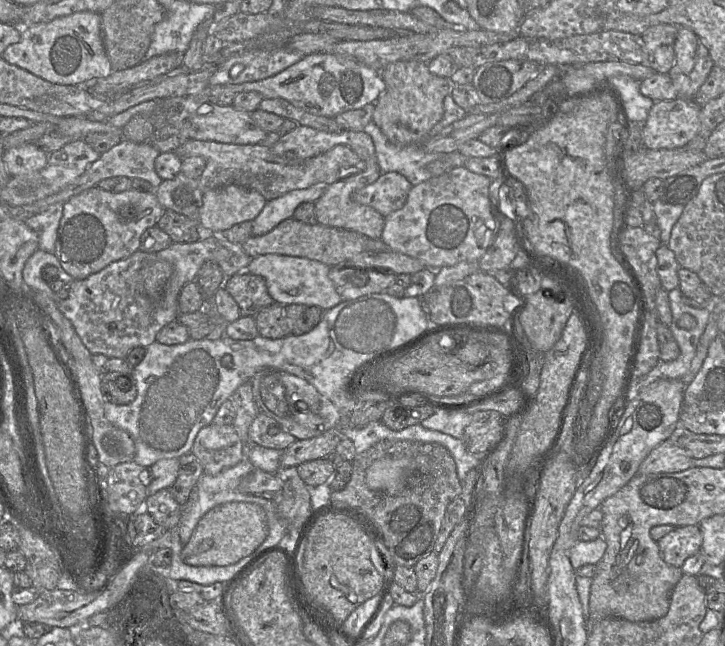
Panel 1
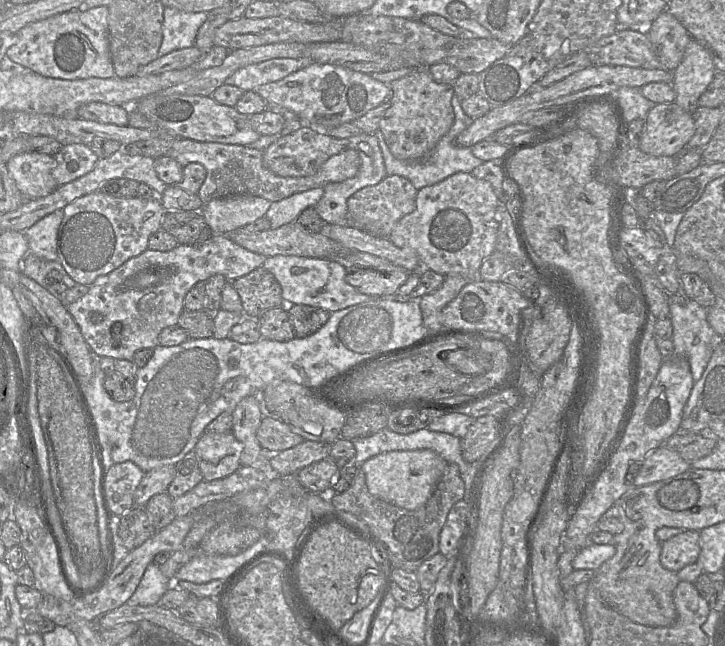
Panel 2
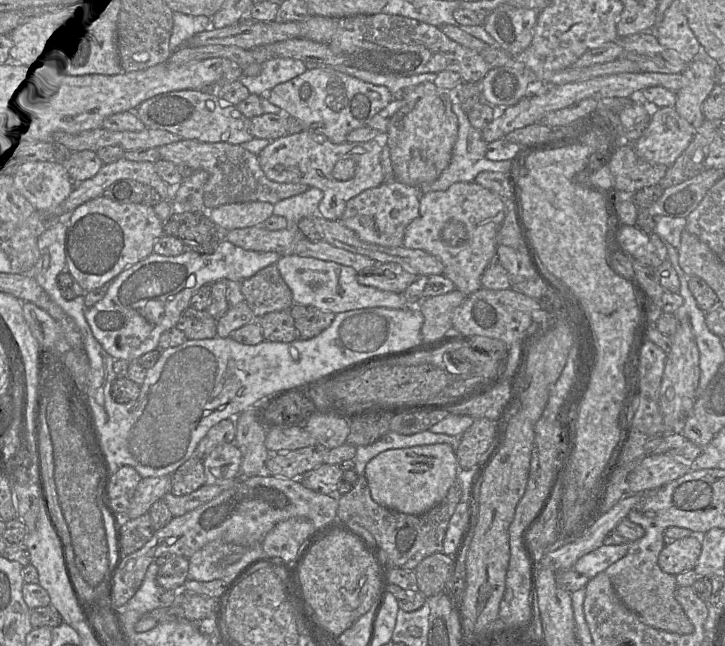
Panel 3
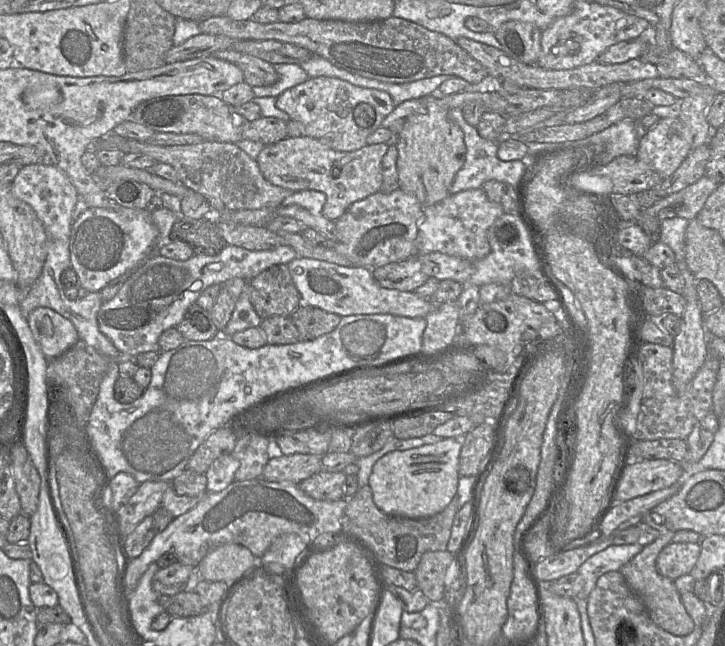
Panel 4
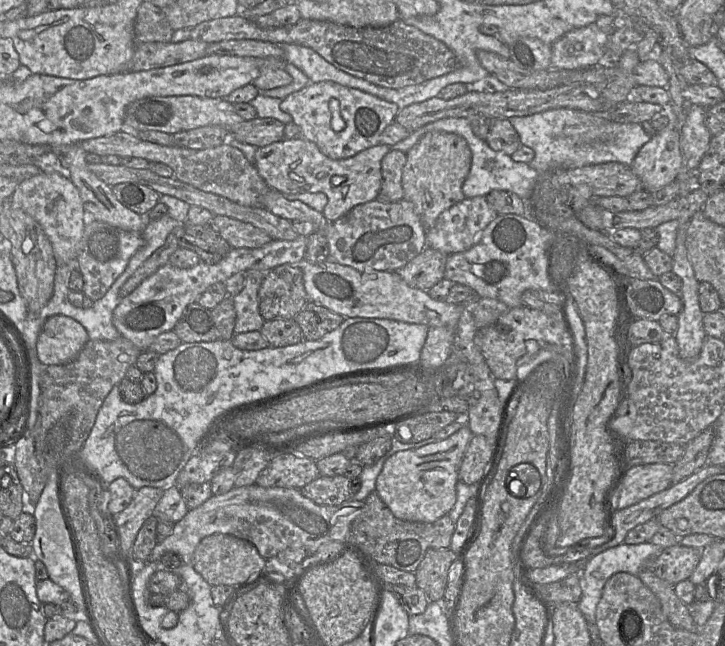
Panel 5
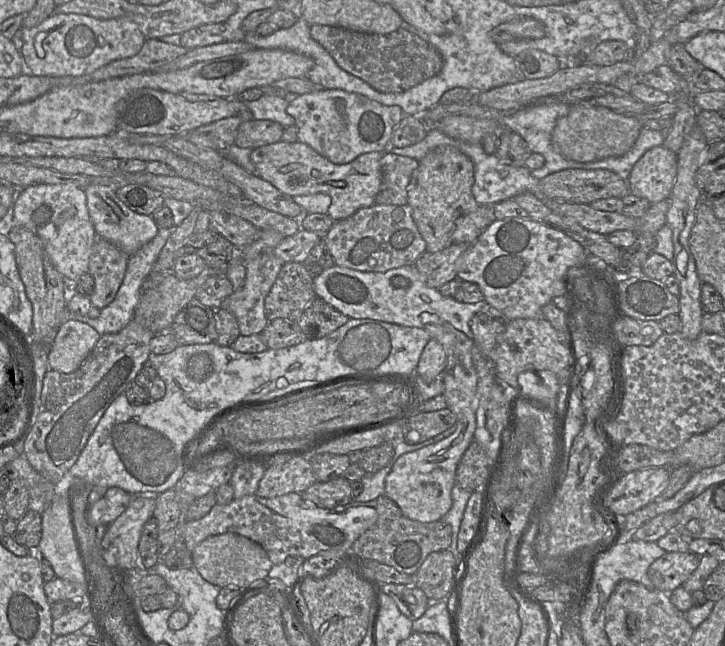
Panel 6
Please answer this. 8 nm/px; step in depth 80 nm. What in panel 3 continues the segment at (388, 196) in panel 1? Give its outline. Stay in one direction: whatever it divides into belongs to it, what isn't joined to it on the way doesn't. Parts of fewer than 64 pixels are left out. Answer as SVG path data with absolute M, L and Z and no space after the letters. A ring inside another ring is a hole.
M398 180L386 181L351 198L340 219L358 237L369 243L386 247L403 246L407 226L419 216L421 190Z

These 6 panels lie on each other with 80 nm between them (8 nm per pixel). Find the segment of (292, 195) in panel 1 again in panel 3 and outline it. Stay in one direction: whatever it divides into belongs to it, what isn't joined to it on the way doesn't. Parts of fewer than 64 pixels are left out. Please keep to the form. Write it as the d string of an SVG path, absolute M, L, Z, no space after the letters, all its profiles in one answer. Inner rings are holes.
M314 187L307 191L274 204L273 215L286 218L290 226L296 226L302 218L318 214L318 206L324 193Z

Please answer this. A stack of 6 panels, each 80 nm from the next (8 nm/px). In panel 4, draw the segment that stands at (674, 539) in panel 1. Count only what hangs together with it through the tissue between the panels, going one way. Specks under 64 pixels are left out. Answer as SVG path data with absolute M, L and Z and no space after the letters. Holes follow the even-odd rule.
M671 541L659 553L656 568L660 574L672 580L690 574L701 553L701 545L696 542Z

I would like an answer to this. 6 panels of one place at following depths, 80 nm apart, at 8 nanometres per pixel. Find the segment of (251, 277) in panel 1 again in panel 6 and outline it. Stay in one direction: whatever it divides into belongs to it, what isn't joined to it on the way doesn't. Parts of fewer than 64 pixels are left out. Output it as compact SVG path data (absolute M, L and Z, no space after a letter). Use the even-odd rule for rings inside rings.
M285 263L265 298L268 321L277 318L296 321L316 299L314 276L301 263Z

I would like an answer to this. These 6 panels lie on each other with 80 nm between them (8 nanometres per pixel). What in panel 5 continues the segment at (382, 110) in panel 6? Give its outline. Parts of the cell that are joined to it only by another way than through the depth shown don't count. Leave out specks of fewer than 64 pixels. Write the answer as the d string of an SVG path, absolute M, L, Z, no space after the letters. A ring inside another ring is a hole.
M332 81L309 83L303 89L284 98L281 101L280 109L289 114L293 122L301 128L304 139L315 143L324 155L334 160L352 157L365 149L380 144L381 134L388 125L395 122L400 110L395 103Z

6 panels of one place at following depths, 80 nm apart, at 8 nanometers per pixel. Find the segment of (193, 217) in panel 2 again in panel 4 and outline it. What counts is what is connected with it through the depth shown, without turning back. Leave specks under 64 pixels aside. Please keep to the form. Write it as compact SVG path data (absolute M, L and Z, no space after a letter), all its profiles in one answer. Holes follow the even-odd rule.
M214 215L200 219L179 217L172 228L171 239L190 246L194 255L215 256L227 245Z

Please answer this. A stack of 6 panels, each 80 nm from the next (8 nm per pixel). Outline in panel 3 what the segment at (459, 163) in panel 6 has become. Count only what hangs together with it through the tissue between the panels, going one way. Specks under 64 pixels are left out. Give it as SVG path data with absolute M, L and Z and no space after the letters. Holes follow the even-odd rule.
M423 82L407 90L401 98L393 98L393 99L403 100L403 106L390 118L387 133L382 134L382 142L383 142L383 147L384 145L386 145L390 149L390 156L393 165L393 170L395 173L395 179L401 183L418 188L423 184L431 184L449 166L452 158L453 148L458 137L458 119L456 115L453 113L451 105L453 103L453 93L451 93L448 90L443 90L438 88L433 82Z

